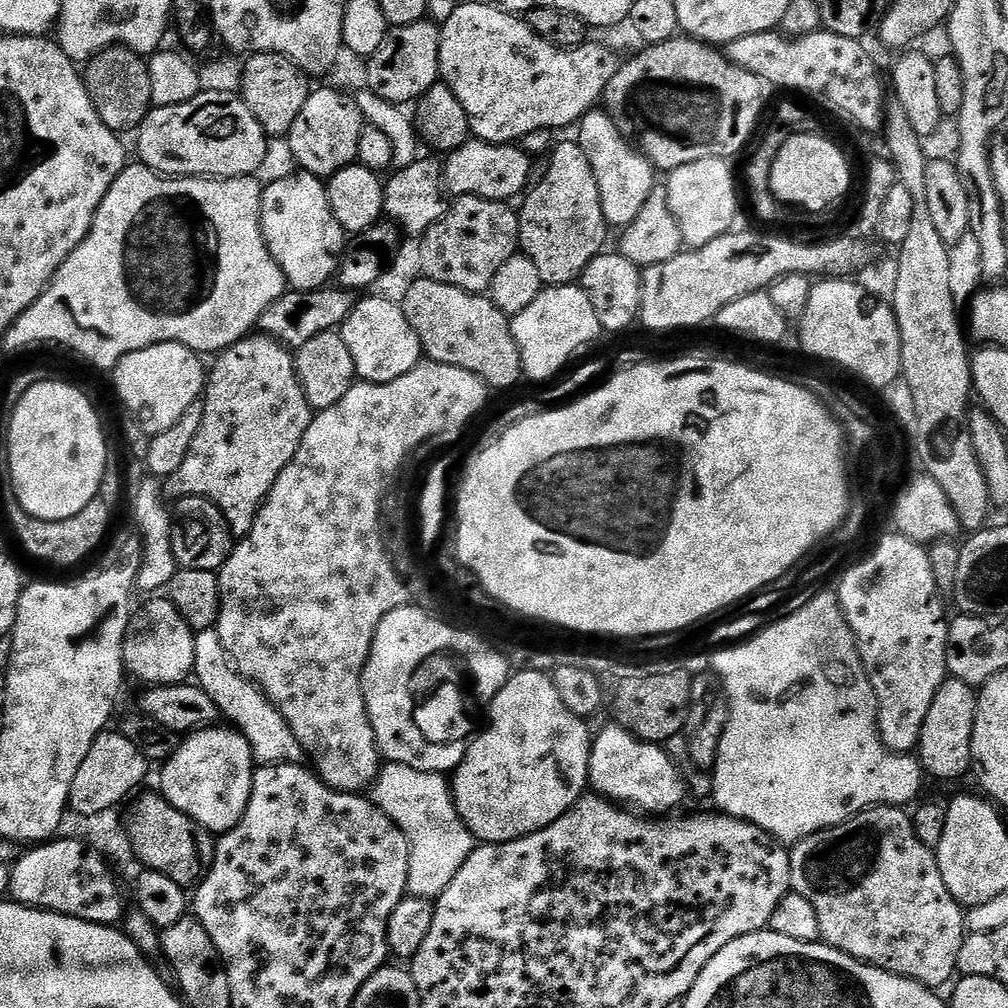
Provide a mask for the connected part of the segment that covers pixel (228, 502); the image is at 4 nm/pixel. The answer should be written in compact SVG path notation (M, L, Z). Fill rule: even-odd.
M249 334L237 344L225 348L213 360L216 361L210 364L206 376L202 397L204 413L198 438L194 438L186 462L182 462L174 475L163 481L162 492L165 497L172 496L173 501L181 500L183 496L201 496L214 502L214 506L222 510L233 537L243 538L250 534L256 513L270 494L274 482L278 482L278 474L282 474L294 458L310 426L314 409L308 404L300 385L293 353L269 336Z

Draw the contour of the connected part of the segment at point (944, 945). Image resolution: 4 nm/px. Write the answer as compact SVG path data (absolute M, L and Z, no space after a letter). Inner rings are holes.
M903 807L870 808L838 826L802 838L791 845L790 874L791 891L802 894L818 910L820 940L831 948L933 990L940 990L957 975L958 950L962 950L966 935L965 909L946 890L935 851L918 842L911 815Z

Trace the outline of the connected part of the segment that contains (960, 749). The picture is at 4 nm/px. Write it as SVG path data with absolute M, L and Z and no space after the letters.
M951 678L944 681L938 694L934 694L934 702L930 702L926 722L922 722L918 749L920 766L931 779L933 776L936 780L956 780L973 771L972 735L977 695L977 689L973 685Z

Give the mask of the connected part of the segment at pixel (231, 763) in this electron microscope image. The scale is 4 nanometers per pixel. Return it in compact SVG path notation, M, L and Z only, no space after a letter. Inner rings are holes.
M231 726L220 727L199 728L196 732L187 733L181 739L176 753L169 760L163 761L161 768L164 769L160 772L160 785L158 785L159 791L179 812L189 816L194 823L207 828L212 834L223 834L238 826L250 802L254 771L250 742L246 742L244 735Z

